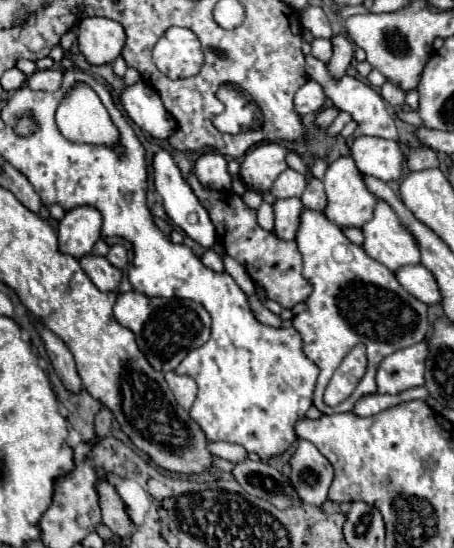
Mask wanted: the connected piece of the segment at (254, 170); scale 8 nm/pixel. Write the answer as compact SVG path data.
M263 142L251 148L251 152L245 154L241 168L239 168L239 178L245 182L249 190L255 192L269 192L277 176L287 170L287 148L277 142Z

